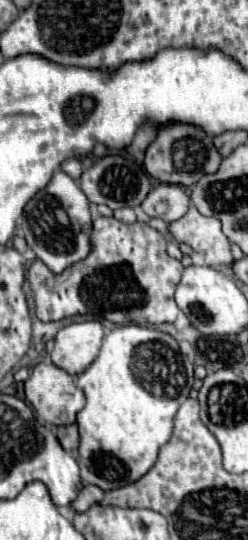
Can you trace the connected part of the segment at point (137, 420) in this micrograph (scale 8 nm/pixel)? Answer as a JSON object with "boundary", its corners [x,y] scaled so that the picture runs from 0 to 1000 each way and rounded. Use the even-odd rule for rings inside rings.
{"boundary":[[[520,600],[456,607],[423,626],[391,667],[310,700],[310,715],[343,715],[343,756],[310,767],[319,785],[319,867],[335,896],[383,896],[415,907],[464,907],[560,889],[625,859],[641,830],[690,811],[698,774],[754,741],[778,715],[778,670],[722,652],[698,622]]]}

